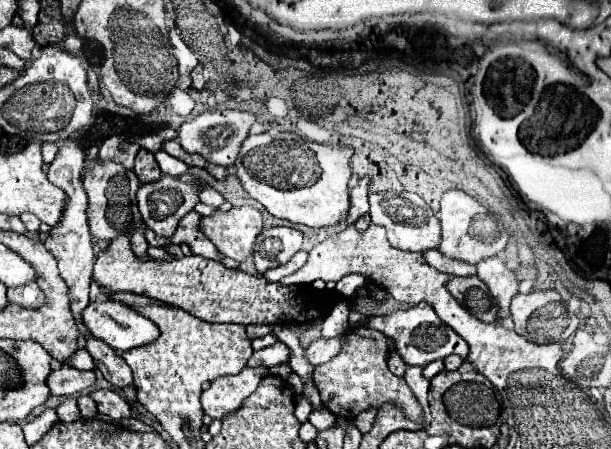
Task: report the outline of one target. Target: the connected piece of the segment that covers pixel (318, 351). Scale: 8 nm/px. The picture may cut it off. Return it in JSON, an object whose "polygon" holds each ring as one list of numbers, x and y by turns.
{"polygon":[[345,333,333,337,333,339,317,339,313,341,307,349,305,349,305,357,311,365,321,365,321,363,327,363,329,359,333,359,335,355,339,355,341,347,343,347,343,341,345,341]]}

